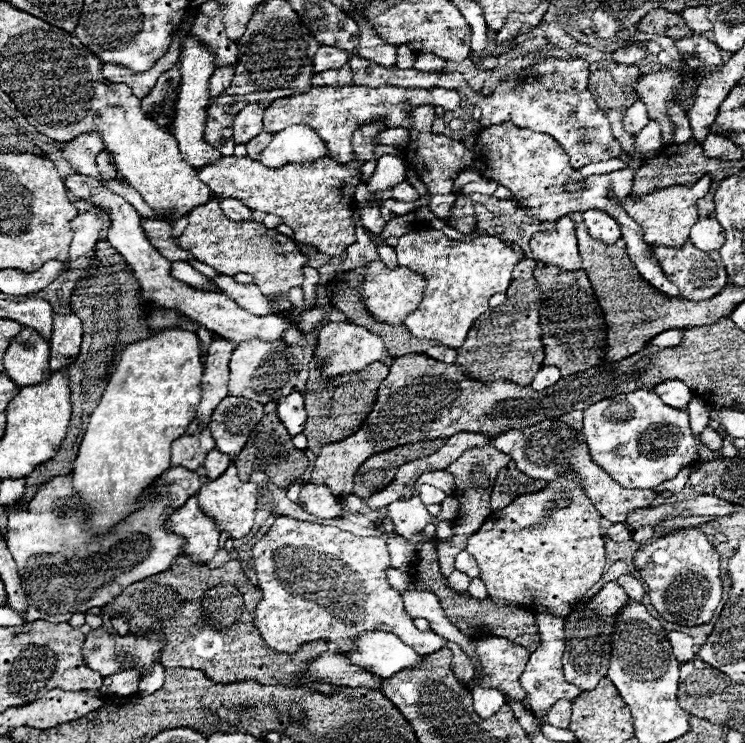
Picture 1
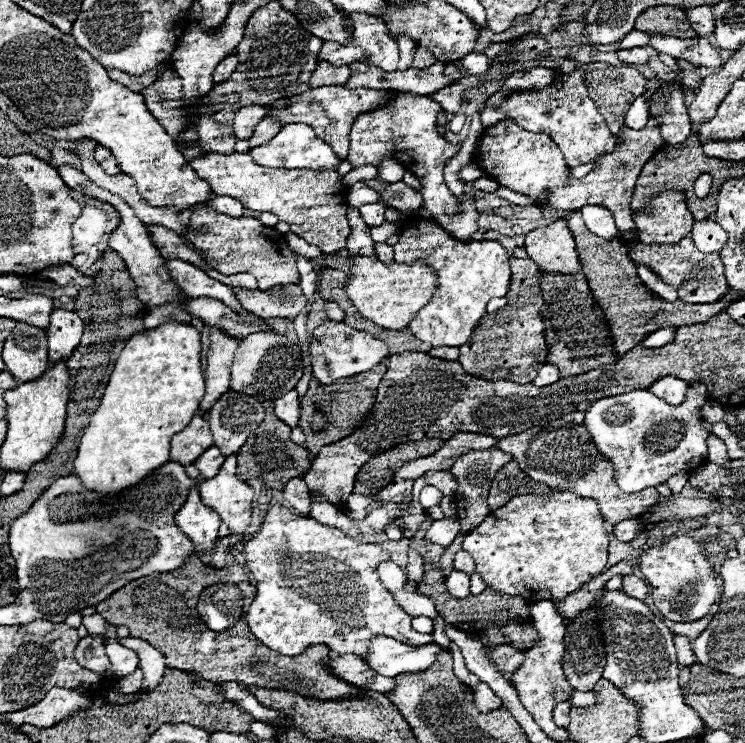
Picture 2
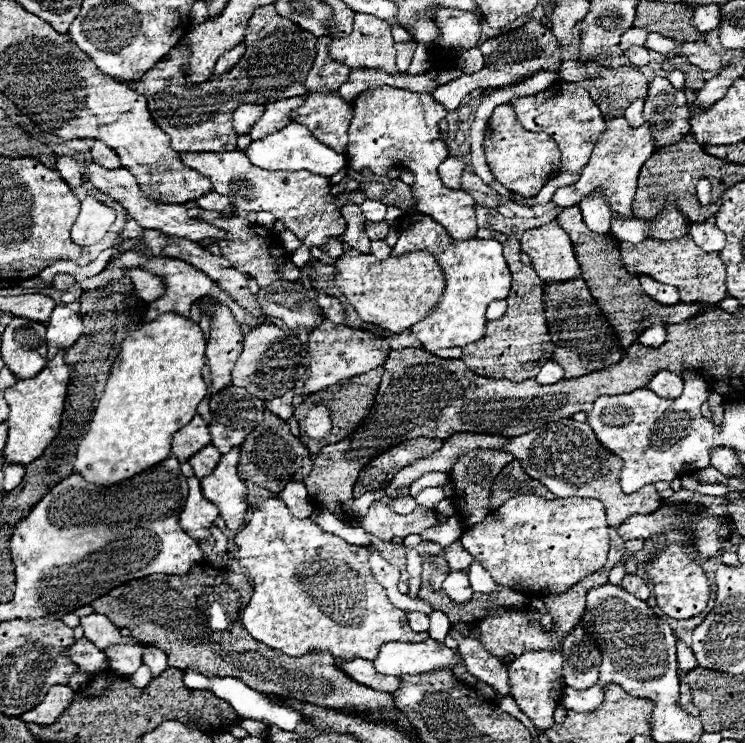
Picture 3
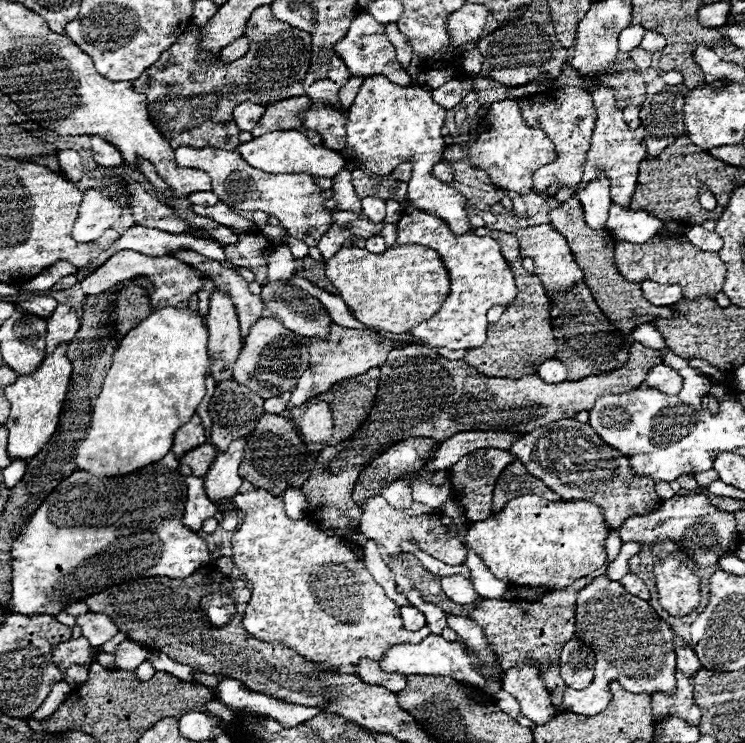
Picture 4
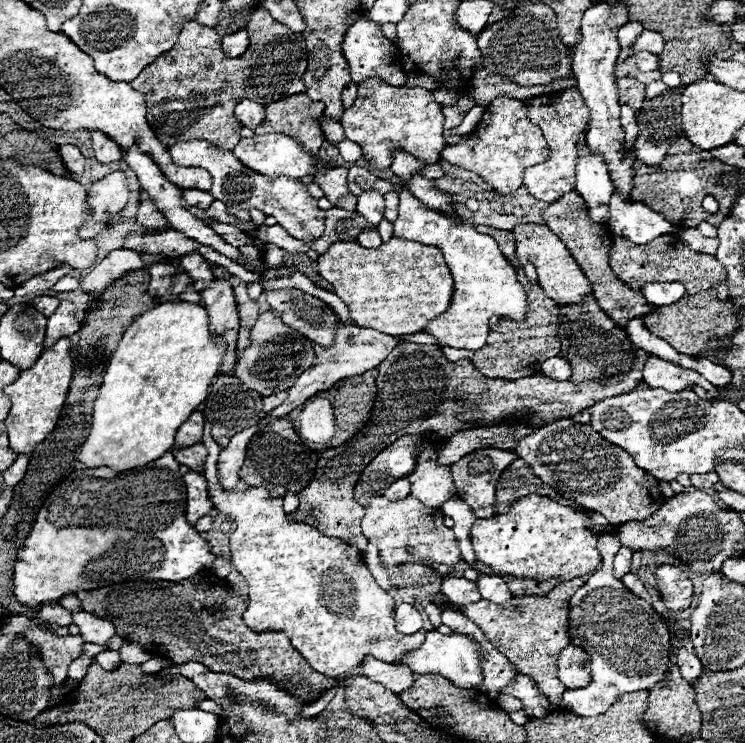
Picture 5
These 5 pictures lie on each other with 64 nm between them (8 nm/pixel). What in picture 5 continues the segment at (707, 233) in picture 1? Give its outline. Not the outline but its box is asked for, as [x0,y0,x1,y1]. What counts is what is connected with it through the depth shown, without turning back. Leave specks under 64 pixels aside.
[680,228,718,254]

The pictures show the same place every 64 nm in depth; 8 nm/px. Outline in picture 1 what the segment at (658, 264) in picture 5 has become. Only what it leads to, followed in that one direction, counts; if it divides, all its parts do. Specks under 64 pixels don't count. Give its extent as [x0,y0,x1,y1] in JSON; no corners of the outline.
[652,242,728,302]

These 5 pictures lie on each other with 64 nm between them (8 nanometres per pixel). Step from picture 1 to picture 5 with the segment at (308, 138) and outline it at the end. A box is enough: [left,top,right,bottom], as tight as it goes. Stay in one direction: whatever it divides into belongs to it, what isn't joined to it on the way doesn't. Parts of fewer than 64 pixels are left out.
[232,134,334,178]

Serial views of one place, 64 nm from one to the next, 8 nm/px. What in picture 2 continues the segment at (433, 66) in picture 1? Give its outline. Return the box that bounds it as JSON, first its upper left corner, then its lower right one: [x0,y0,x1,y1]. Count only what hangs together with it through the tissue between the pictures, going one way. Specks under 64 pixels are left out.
[414,48,436,70]

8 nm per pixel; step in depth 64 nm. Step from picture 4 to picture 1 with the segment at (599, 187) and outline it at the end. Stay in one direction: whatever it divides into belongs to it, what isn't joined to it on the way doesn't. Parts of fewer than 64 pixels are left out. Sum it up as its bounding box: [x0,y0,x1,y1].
[582,210,622,244]

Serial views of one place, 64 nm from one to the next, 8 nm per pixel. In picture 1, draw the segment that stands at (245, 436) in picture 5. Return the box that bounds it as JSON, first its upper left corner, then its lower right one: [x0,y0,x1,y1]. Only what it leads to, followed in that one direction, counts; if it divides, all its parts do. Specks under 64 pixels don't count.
[198,464,258,540]

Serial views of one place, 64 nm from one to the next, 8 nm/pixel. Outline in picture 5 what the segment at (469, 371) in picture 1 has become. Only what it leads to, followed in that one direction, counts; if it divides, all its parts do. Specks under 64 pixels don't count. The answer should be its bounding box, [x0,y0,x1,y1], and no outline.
[470,226,560,380]

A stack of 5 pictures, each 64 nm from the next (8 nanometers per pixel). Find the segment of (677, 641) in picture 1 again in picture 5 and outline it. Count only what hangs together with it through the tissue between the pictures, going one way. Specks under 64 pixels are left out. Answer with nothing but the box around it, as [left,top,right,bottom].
[676,648,704,680]

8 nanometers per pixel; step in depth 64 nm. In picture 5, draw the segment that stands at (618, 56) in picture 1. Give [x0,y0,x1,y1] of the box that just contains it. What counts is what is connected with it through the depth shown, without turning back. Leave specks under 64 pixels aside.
[636,52,658,72]

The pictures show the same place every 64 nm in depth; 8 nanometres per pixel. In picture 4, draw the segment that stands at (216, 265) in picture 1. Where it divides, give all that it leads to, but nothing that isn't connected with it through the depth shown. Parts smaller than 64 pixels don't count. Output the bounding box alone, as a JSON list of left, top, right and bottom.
[224,228,276,284]

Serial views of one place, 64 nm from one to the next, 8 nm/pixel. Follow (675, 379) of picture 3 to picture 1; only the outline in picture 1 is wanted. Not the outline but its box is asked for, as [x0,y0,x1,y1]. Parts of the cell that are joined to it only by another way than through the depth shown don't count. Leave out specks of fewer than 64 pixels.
[654,380,692,410]

